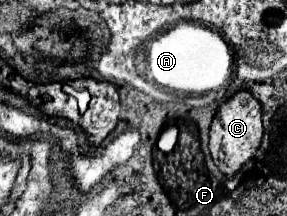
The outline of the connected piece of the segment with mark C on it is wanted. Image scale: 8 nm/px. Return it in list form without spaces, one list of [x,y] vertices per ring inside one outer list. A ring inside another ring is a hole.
[[[248,90],[236,92],[230,100],[220,104],[210,126],[210,154],[218,170],[234,176],[250,158],[254,158],[262,140],[262,106]]]

